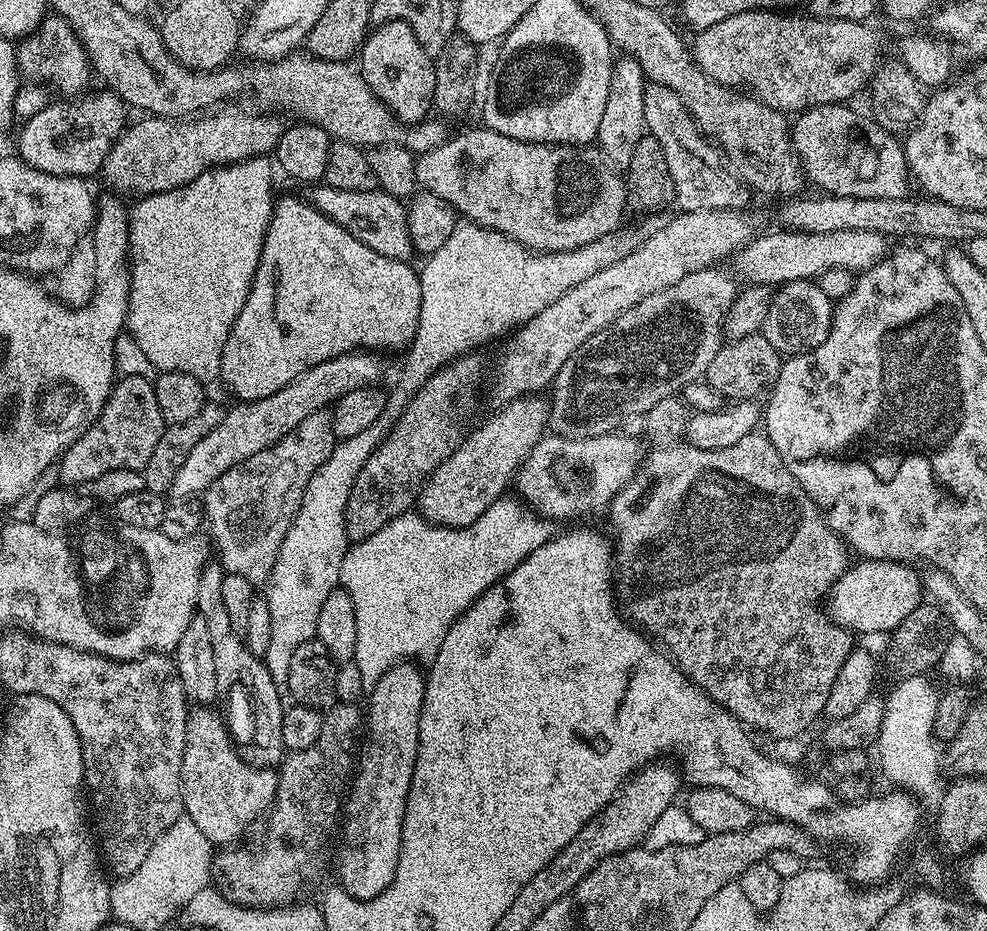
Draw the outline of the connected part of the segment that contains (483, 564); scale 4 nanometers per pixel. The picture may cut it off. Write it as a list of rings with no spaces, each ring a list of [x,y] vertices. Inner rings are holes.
[[[519,499],[495,500],[470,526],[447,528],[432,524],[419,511],[403,512],[398,518],[386,522],[382,530],[370,534],[370,538],[355,541],[342,558],[340,584],[354,602],[354,619],[358,622],[358,646],[354,663],[362,674],[365,689],[370,690],[386,670],[405,662],[430,662],[442,646],[442,638],[454,626],[454,622],[490,586],[494,586],[514,566],[518,566],[538,546],[552,539],[553,521],[536,515]]]

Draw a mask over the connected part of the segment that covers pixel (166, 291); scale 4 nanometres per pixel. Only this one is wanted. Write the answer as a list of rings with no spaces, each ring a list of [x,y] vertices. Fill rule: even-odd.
[[[251,156],[247,160],[237,160],[235,163],[221,164],[212,168],[205,168],[202,174],[198,174],[198,178],[194,178],[189,184],[183,184],[181,188],[171,188],[165,192],[156,192],[153,196],[139,197],[135,202],[136,205],[131,205],[128,213],[128,258],[130,261],[130,271],[128,273],[128,318],[126,321],[126,332],[133,336],[134,341],[138,342],[139,347],[143,349],[143,353],[150,358],[150,361],[160,372],[169,372],[170,370],[182,370],[186,374],[194,374],[194,378],[203,380],[205,382],[214,381],[220,374],[220,363],[222,362],[222,346],[226,342],[226,338],[230,334],[230,330],[234,326],[234,322],[238,318],[238,314],[242,310],[242,306],[248,297],[248,291],[252,285],[252,279],[256,273],[256,267],[260,261],[262,254],[262,246],[264,245],[264,235],[268,229],[268,223],[272,217],[272,209],[274,207],[274,196],[272,200],[272,168],[274,172],[274,164],[268,156]]]

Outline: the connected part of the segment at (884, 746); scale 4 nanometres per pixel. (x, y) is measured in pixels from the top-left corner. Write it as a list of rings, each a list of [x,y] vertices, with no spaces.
[[[921,674],[903,677],[896,682],[885,701],[882,730],[874,750],[878,752],[878,762],[885,778],[895,787],[915,796],[921,809],[934,816],[940,810],[946,784],[940,776],[940,770],[942,772],[944,768],[942,746],[933,734],[940,694],[928,679],[927,675]]]

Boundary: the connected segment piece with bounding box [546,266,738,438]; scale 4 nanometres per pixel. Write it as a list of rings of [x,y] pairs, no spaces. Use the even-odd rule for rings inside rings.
[[[713,266],[686,274],[682,282],[674,282],[674,286],[658,290],[658,294],[650,294],[650,298],[642,298],[638,306],[626,310],[613,324],[578,346],[552,379],[547,431],[570,438],[594,438],[616,432],[631,416],[647,414],[659,400],[671,397],[671,392],[679,393],[690,382],[701,379],[722,345],[725,317],[738,293],[737,281],[722,269]]]

